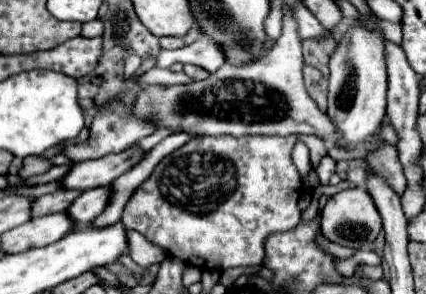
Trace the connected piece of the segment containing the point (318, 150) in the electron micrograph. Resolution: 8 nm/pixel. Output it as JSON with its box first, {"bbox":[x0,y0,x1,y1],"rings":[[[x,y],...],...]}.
{"bbox":[296,135,326,167],"rings":[[[296,135],[298,141],[306,143],[306,147],[310,149],[310,157],[312,157],[312,165],[316,167],[320,163],[320,159],[326,155],[326,145],[322,139],[314,137],[314,135]]]}

